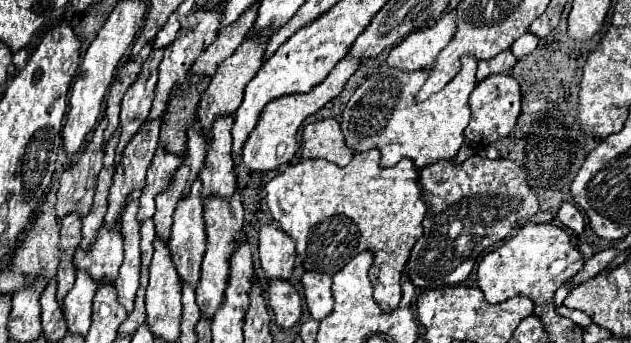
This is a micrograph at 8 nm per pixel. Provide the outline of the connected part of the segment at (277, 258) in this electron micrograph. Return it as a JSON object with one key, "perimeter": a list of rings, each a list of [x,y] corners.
{"perimeter":[[[275,223],[259,227],[259,257],[261,267],[269,279],[289,279],[293,271],[295,241],[283,233]]]}

